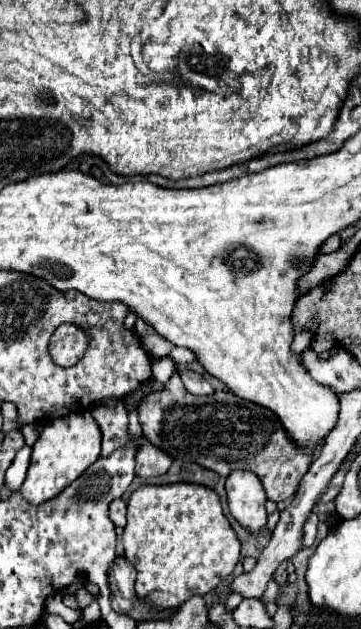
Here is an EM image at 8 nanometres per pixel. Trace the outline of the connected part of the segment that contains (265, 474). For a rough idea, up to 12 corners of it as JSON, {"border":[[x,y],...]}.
{"border":[[177,373],[141,399],[143,437],[223,477],[253,471],[273,501],[315,457],[273,411]]}

